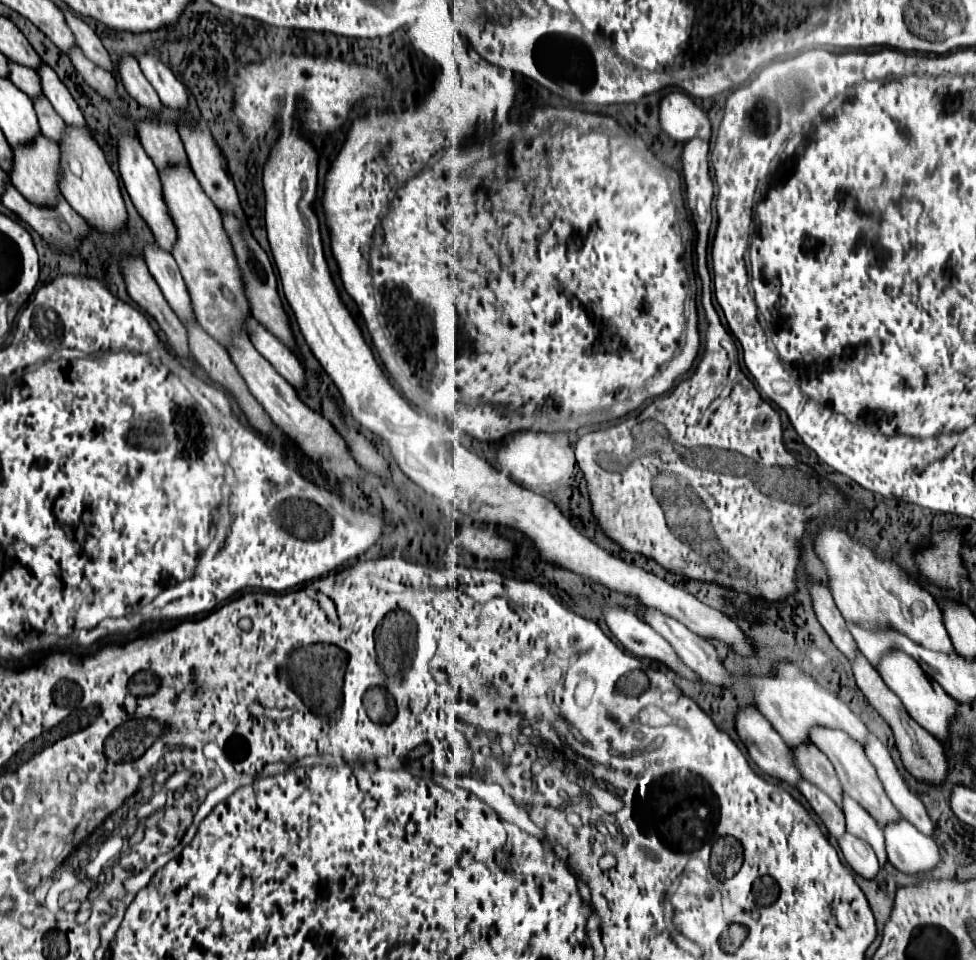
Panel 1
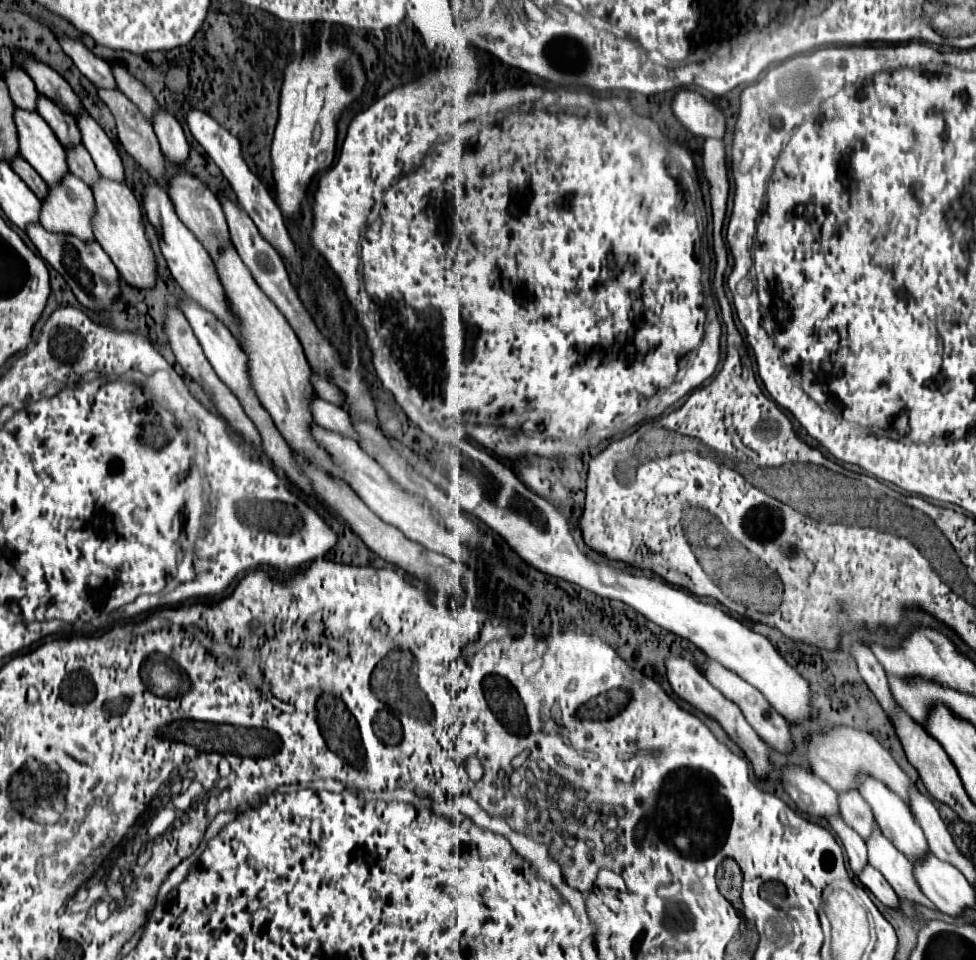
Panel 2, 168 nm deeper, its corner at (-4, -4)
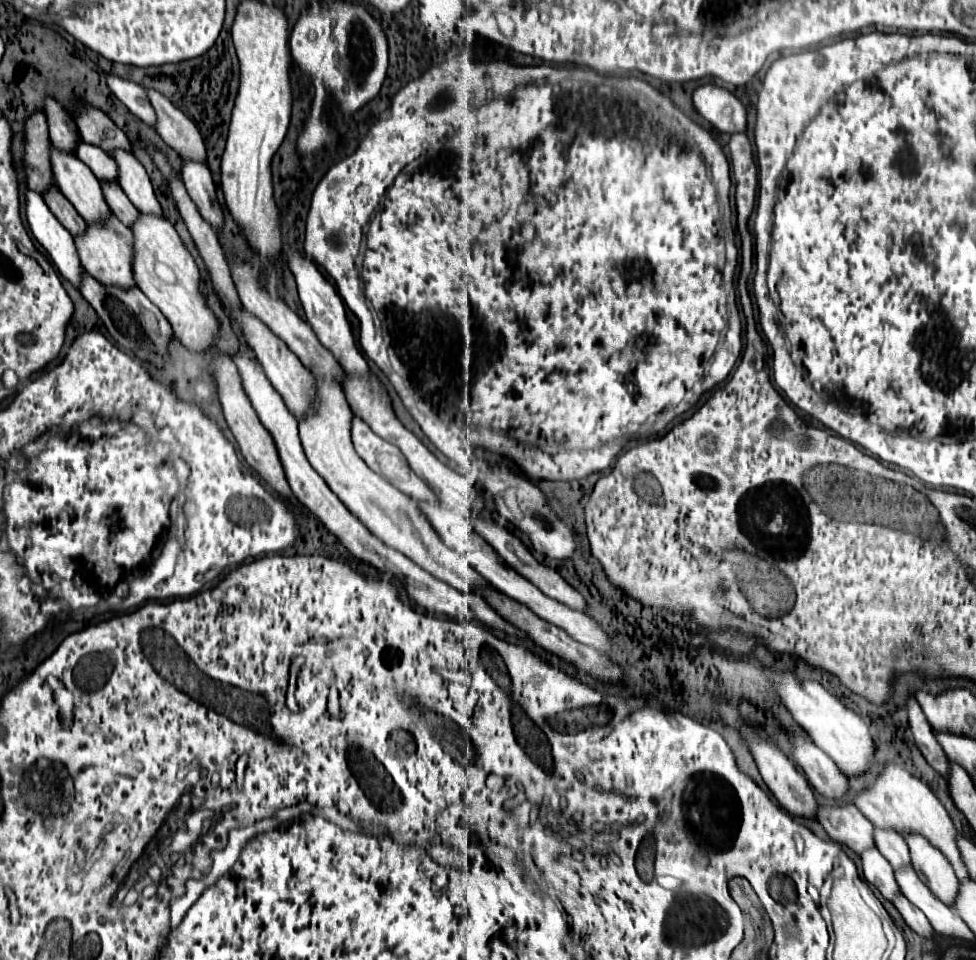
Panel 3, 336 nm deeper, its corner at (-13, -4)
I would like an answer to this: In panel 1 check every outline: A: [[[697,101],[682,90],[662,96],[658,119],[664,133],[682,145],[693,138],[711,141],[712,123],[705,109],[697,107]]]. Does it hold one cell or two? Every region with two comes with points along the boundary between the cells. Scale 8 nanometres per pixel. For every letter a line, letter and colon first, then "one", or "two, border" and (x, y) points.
A: one

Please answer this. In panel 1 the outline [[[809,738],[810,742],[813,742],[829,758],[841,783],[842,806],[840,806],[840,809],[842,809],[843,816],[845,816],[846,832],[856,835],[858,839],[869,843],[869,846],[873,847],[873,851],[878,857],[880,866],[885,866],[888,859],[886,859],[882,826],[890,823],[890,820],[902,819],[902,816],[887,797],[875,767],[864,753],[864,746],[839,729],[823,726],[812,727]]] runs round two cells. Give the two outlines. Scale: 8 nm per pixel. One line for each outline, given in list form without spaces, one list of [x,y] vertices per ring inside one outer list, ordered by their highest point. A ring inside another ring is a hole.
[[[823,726],[812,727],[809,738],[810,742],[813,742],[831,761],[835,768],[835,774],[841,783],[842,792],[845,792],[846,795],[857,801],[861,807],[864,807],[873,819],[879,822],[879,825],[884,826],[886,823],[890,823],[890,820],[902,819],[902,816],[887,797],[875,767],[867,759],[864,746],[839,729]]]
[[[842,792],[842,806],[846,821],[846,832],[856,835],[858,839],[869,843],[878,857],[880,866],[885,866],[886,859],[885,839],[882,834],[882,825],[879,825],[864,807],[857,801]]]

